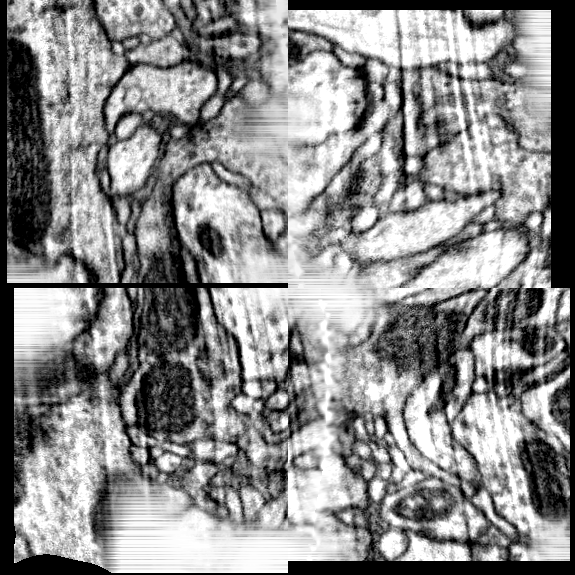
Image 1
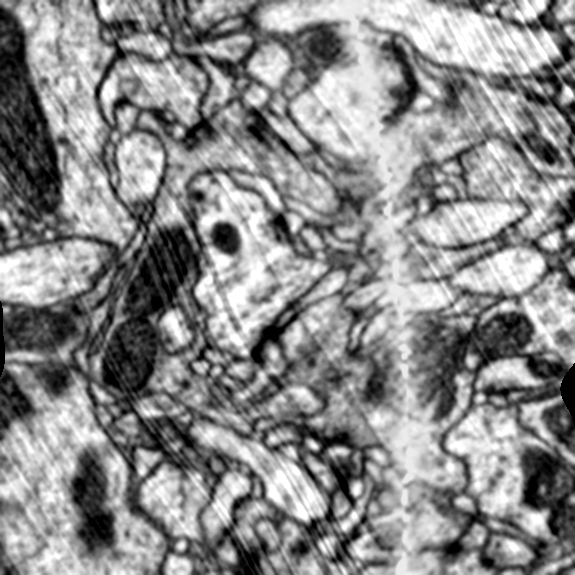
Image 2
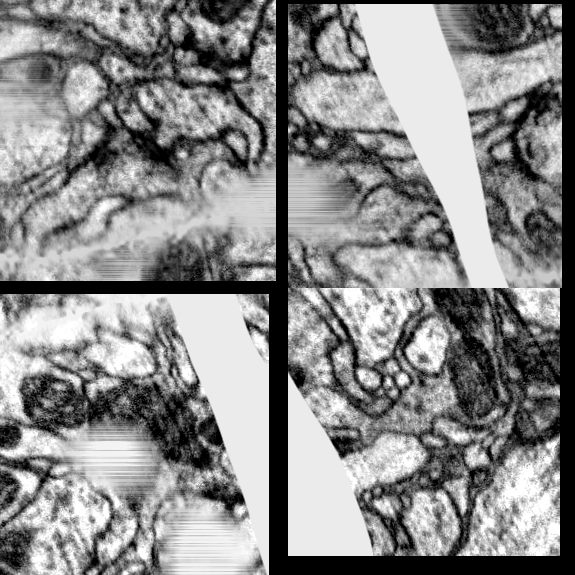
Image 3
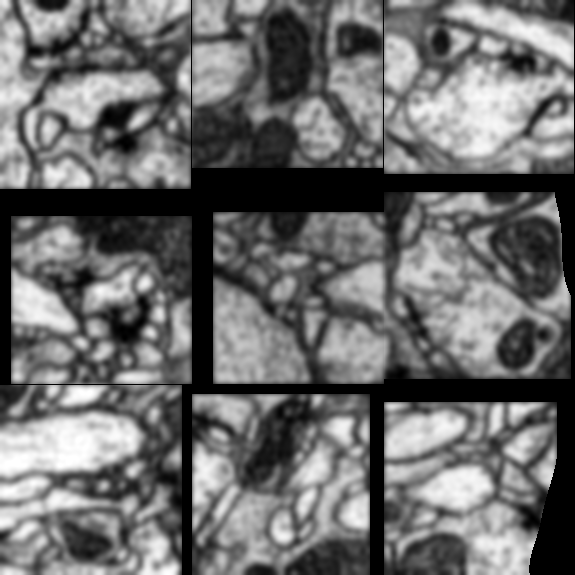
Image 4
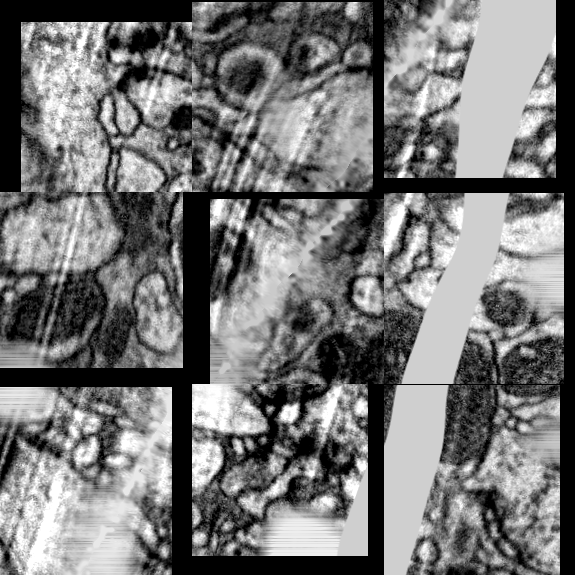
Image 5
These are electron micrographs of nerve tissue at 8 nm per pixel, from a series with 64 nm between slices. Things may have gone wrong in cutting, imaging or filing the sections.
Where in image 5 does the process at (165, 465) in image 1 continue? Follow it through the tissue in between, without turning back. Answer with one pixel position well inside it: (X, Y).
(87, 453)

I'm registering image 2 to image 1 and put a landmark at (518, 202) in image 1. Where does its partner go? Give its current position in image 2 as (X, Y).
(530, 225)

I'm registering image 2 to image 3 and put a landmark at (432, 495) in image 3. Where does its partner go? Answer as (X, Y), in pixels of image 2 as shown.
(180, 468)

